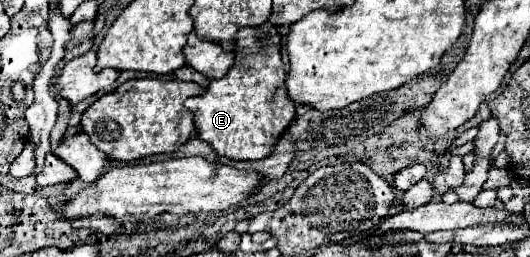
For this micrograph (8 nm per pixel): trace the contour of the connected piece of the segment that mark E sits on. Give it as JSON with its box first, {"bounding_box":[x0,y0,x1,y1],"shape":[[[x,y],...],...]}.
{"bounding_box":[185,20,295,160],"shape":[[[267,20],[261,26],[241,28],[237,34],[233,68],[223,78],[211,80],[201,96],[187,98],[185,108],[195,116],[199,138],[209,142],[217,156],[259,160],[271,152],[273,142],[295,118],[295,106],[287,100],[287,72],[281,62],[281,34],[277,26]]]}

